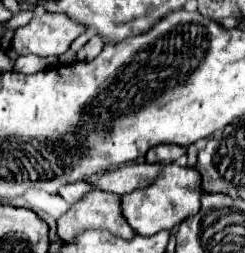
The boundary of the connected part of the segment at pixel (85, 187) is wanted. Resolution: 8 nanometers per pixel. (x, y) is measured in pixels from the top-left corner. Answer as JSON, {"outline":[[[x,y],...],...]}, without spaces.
{"outline":[[[74,182],[74,184],[66,184],[66,186],[62,186],[62,188],[58,190],[58,194],[60,194],[66,202],[76,204],[82,196],[86,196],[86,194],[92,192],[92,190],[96,190],[96,186],[90,184],[90,182]]]}

